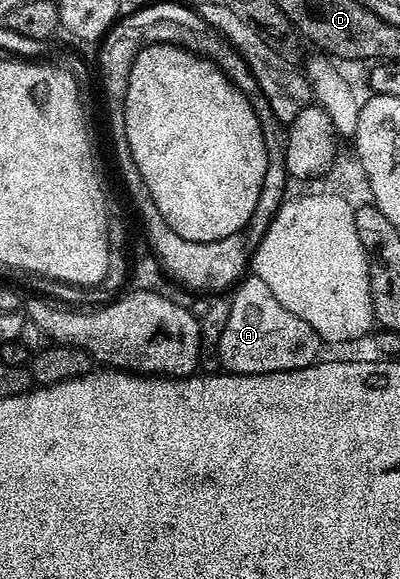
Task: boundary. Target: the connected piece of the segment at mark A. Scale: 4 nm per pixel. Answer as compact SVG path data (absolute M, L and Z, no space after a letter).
M248 276L235 287L231 295L232 307L230 308L230 320L226 328L222 328L220 343L216 353L220 356L221 367L230 374L269 374L270 372L286 372L287 370L301 370L312 366L321 357L320 346L322 340L294 312L282 308L262 284L254 276Z

